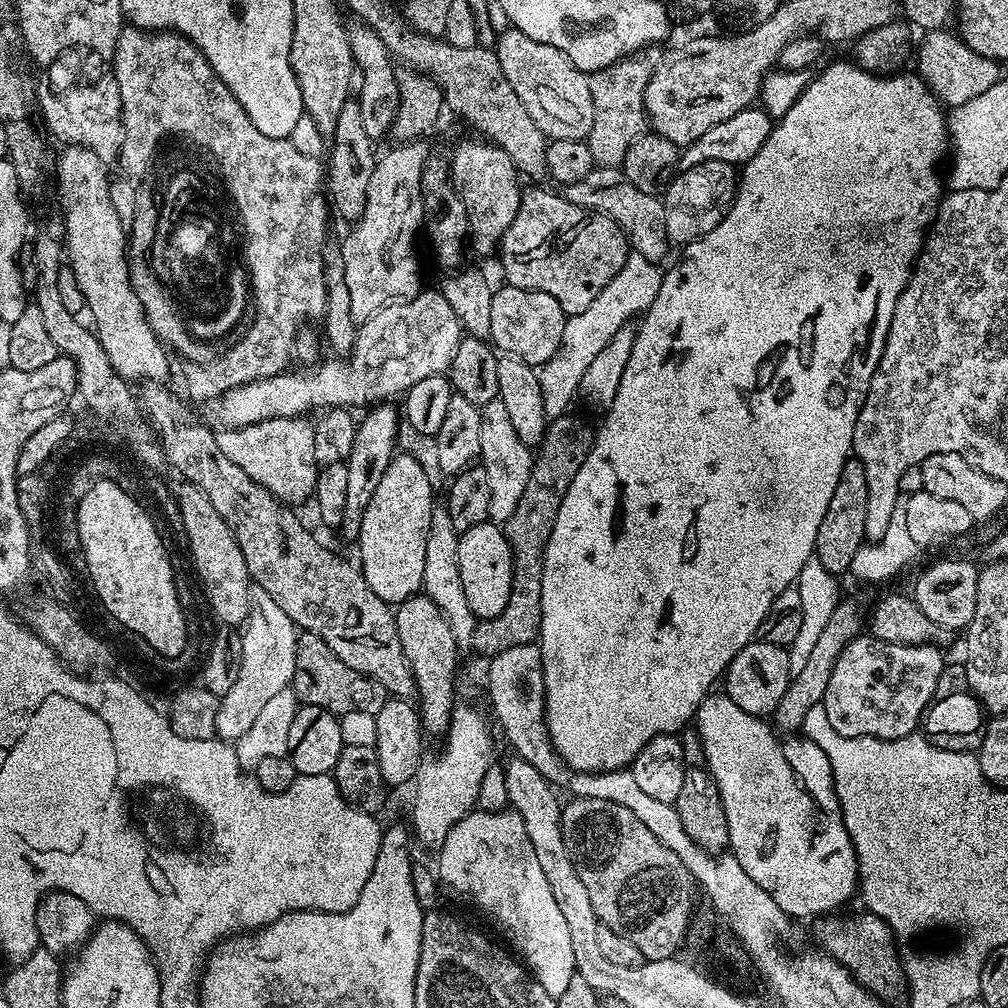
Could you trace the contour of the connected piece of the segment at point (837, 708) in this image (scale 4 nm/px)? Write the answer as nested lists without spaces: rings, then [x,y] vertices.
[[[861,634],[852,640],[838,658],[833,666],[833,673],[830,674],[829,685],[826,686],[826,692],[822,701],[826,714],[830,718],[830,726],[834,726],[843,736],[872,736],[875,740],[897,740],[903,736],[911,736],[921,727],[922,717],[928,711],[937,695],[936,687],[940,684],[940,675],[944,672],[944,656],[939,647],[935,644],[924,645],[902,645],[891,644],[888,641],[876,639],[871,634]]]

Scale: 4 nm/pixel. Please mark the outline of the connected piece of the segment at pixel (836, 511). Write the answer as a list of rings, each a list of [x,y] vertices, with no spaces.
[[[850,458],[846,462],[846,466],[842,466],[842,474],[838,478],[838,486],[834,486],[834,495],[830,497],[830,506],[826,506],[826,514],[822,518],[822,526],[818,526],[818,538],[816,539],[816,551],[815,555],[824,563],[826,570],[830,572],[832,576],[837,578],[843,577],[843,572],[847,573],[851,569],[854,562],[854,554],[858,554],[858,550],[866,542],[866,470],[864,469],[864,463],[861,460]]]

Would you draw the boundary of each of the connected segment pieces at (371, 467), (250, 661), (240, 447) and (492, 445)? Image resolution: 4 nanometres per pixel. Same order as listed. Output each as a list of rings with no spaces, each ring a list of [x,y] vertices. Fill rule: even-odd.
[[[372,412],[357,425],[354,438],[354,448],[351,451],[347,463],[349,485],[346,494],[346,510],[343,511],[343,522],[340,524],[338,534],[352,543],[359,537],[362,514],[369,505],[370,498],[378,486],[379,478],[385,473],[386,466],[396,454],[398,429],[400,416],[394,412]]]
[[[259,586],[252,588],[252,609],[248,613],[246,623],[242,628],[242,639],[240,641],[240,669],[230,686],[220,697],[220,709],[216,715],[216,736],[225,742],[235,742],[250,730],[250,725],[258,719],[258,713],[266,707],[266,701],[278,694],[278,690],[289,687],[294,674],[294,662],[296,661],[296,642],[298,639],[297,625],[292,623],[285,610],[266,594]]]
[[[274,417],[247,425],[240,428],[240,434],[236,434],[236,448],[230,448],[230,462],[234,462],[234,466],[242,466],[242,470],[246,470],[254,482],[258,482],[273,498],[285,505],[300,504],[316,490],[316,429],[306,421],[297,417]]]
[[[499,398],[492,400],[482,408],[482,446],[480,447],[482,467],[490,478],[490,510],[491,523],[501,526],[507,524],[510,514],[518,506],[518,498],[522,498],[522,490],[526,490],[526,482],[532,473],[534,452],[519,437],[510,413]]]

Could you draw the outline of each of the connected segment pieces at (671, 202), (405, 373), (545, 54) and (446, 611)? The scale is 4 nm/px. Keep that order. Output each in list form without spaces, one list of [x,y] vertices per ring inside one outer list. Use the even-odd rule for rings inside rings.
[[[707,160],[695,164],[692,168],[684,168],[681,173],[680,177],[677,175],[674,182],[669,183],[662,200],[665,226],[668,228],[669,241],[676,242],[676,239],[680,239],[684,240],[683,242],[691,242],[710,231],[727,212],[736,194],[738,168],[734,164]]]
[[[422,290],[413,297],[378,309],[370,318],[361,321],[357,327],[355,344],[347,356],[343,360],[338,360],[340,362],[336,364],[324,365],[316,374],[309,376],[305,380],[304,392],[309,394],[313,407],[318,410],[325,409],[331,402],[343,401],[345,405],[353,406],[352,404],[364,404],[386,394],[399,395],[407,391],[415,382],[447,373],[454,353],[460,345],[463,332],[456,314],[446,302],[443,293],[438,290],[436,292]],[[420,322],[430,330],[402,330],[408,323]]]
[[[509,26],[496,36],[494,51],[506,74],[506,82],[514,90],[518,102],[526,106],[527,119],[543,132],[549,141],[587,141],[588,127],[594,118],[594,102],[590,99],[589,73],[583,72],[562,50],[546,42],[538,42],[522,30]]]
[[[433,507],[430,518],[430,534],[426,538],[426,567],[422,569],[422,592],[442,610],[442,618],[450,622],[450,634],[454,634],[457,649],[472,648],[474,630],[477,626],[474,610],[466,602],[466,590],[462,590],[462,574],[458,574],[458,542],[460,537],[450,523],[447,507]]]

